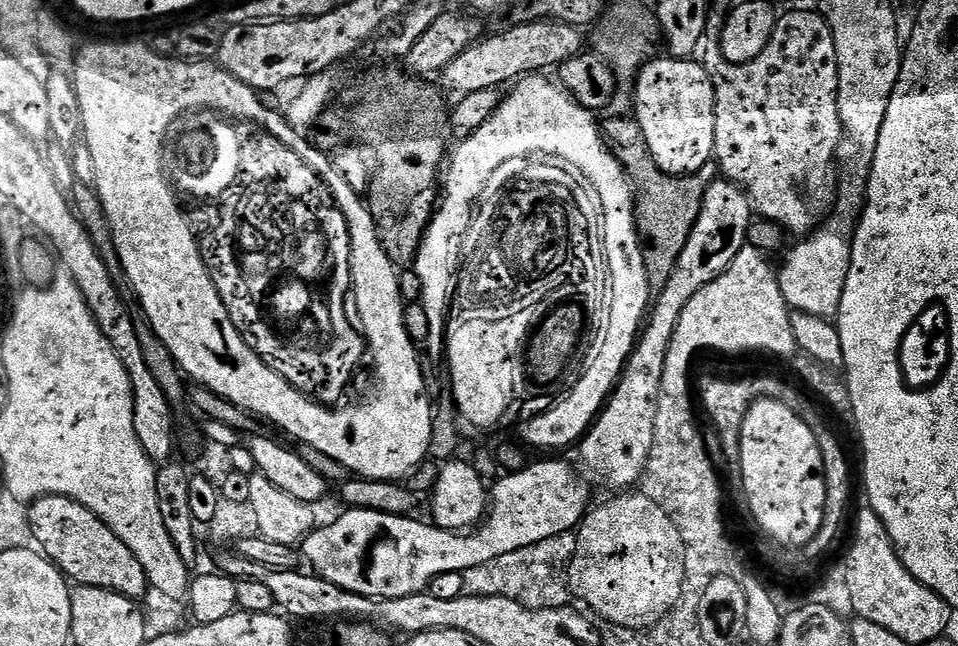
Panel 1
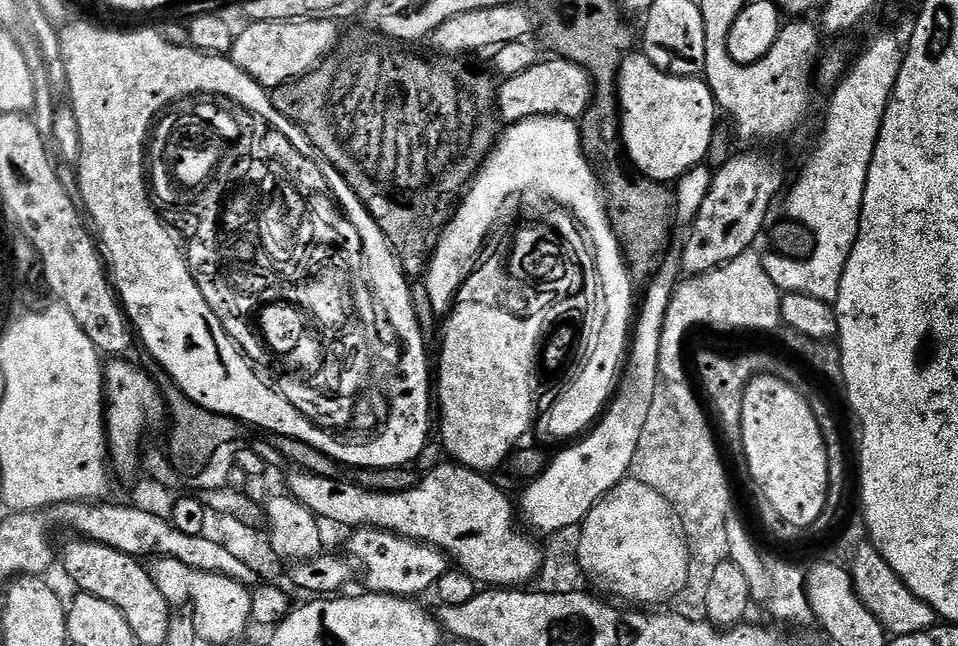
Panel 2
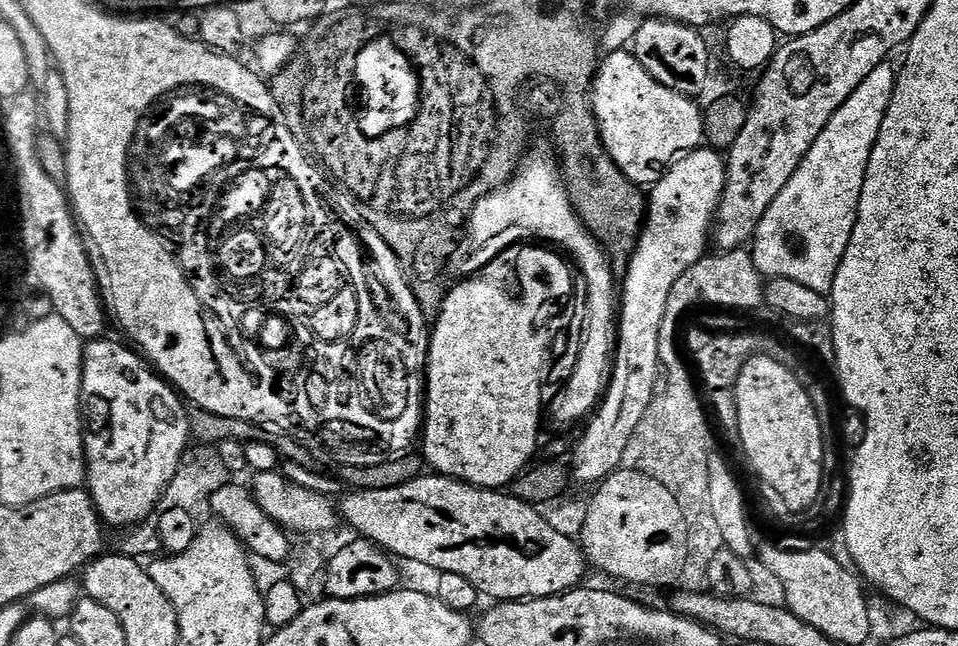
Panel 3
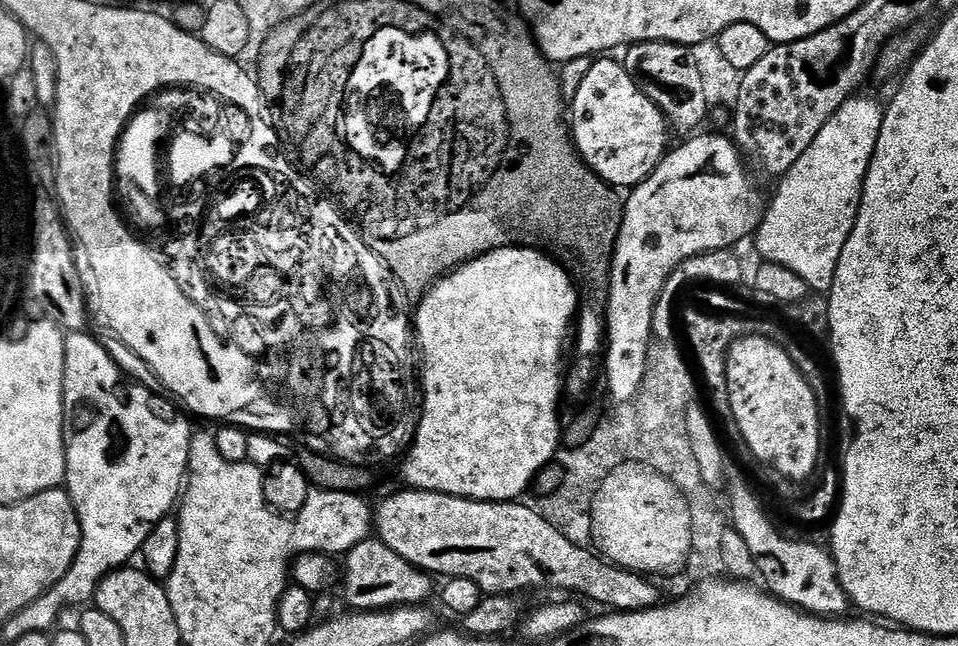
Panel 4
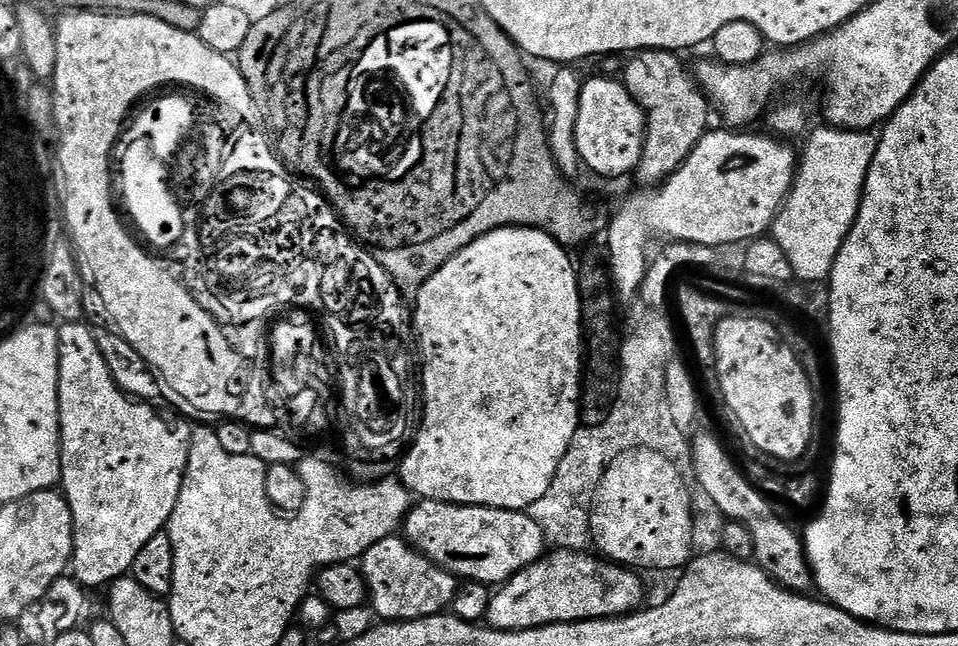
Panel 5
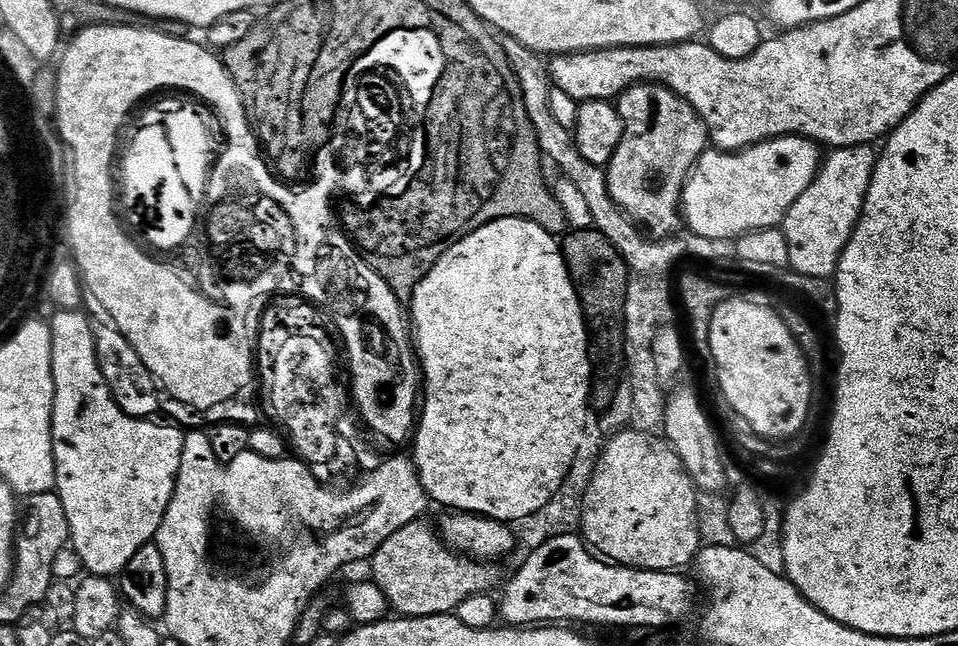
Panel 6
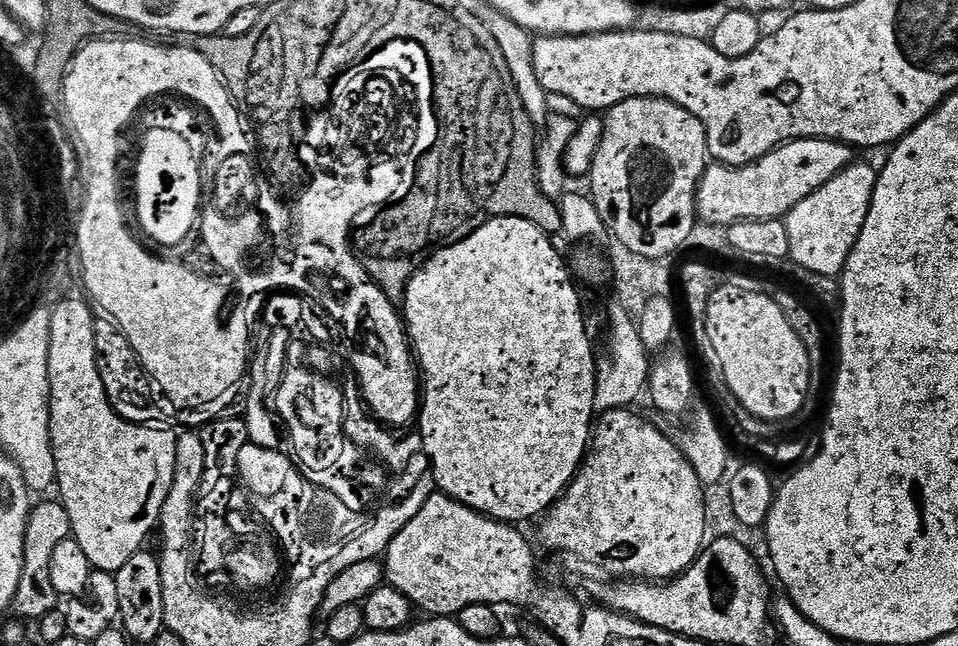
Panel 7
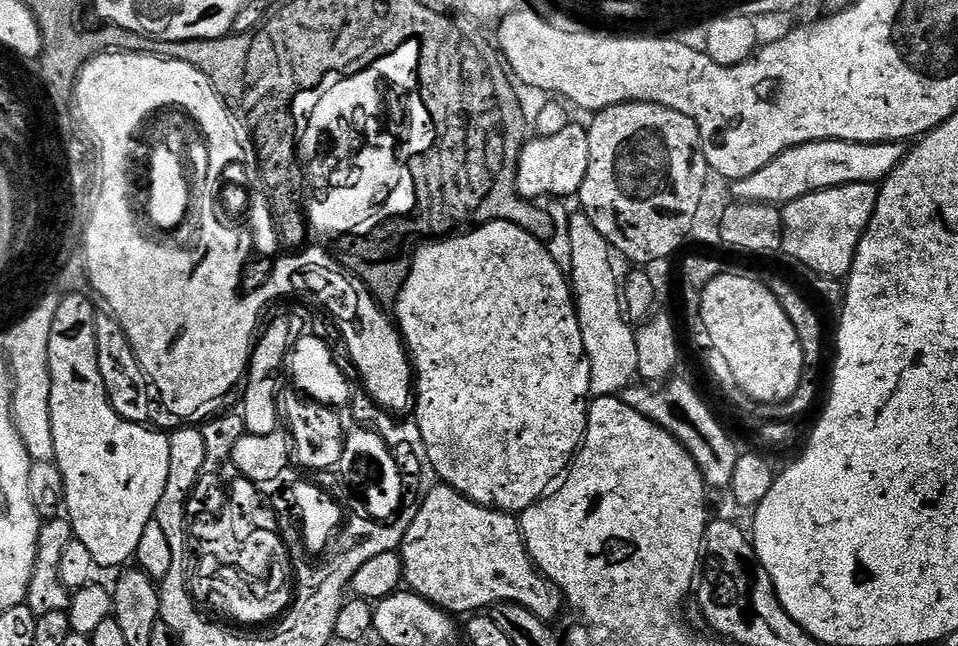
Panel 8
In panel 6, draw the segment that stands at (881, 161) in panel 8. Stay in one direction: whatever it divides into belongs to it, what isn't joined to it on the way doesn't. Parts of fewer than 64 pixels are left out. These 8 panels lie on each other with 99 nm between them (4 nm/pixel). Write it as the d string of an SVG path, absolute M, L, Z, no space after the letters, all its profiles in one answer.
M779 136L740 152L704 152L684 184L682 220L687 231L702 238L734 242L747 232L781 227L790 206L806 194L820 173L819 150L803 136Z

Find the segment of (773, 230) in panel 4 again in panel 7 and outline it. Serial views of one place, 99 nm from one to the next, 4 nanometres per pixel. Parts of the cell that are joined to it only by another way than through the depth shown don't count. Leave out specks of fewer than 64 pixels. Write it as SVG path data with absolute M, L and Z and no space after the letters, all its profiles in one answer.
M847 164L837 176L826 182L826 186L814 190L810 198L802 198L798 206L788 211L784 220L786 234L790 234L788 254L798 266L814 275L836 278L843 273L850 250L854 250L854 242L858 242L858 234L862 234L862 226L866 226L877 175L877 169L868 164Z

